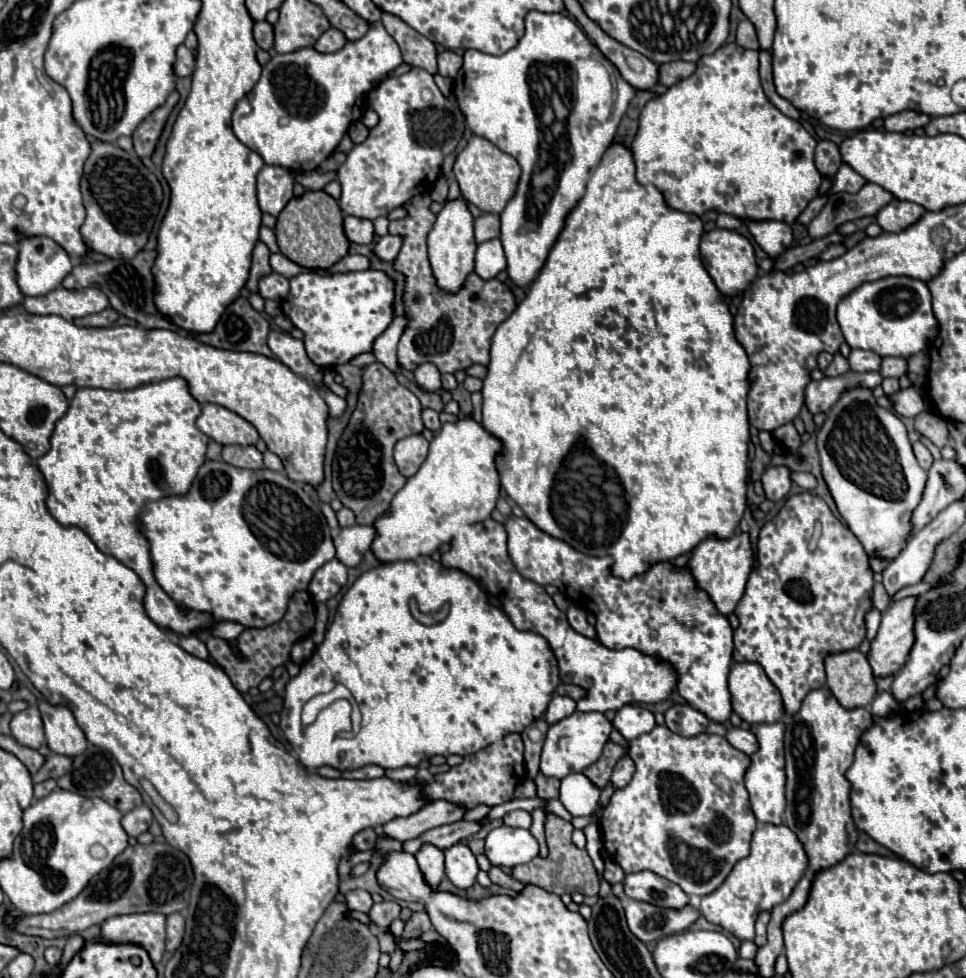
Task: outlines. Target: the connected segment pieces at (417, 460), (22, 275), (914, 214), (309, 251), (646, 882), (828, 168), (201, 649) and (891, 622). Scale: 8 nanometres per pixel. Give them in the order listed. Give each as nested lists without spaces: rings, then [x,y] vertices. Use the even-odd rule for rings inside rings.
[[[415,434],[399,440],[395,446],[395,462],[401,474],[407,478],[413,476],[425,462],[427,452],[429,452],[429,442],[423,438],[423,434]]]
[[[17,232],[17,234],[19,234],[19,244],[17,244],[19,256],[17,256],[17,264],[15,264],[15,274],[17,274],[17,286],[21,288],[23,296],[41,296],[41,294],[47,294],[51,290],[59,288],[63,278],[73,268],[71,256],[53,238],[25,236],[21,232]]]
[[[893,200],[893,202],[889,202],[885,208],[879,210],[879,214],[877,214],[877,224],[879,224],[885,232],[905,230],[905,226],[911,226],[913,222],[917,222],[917,218],[921,218],[923,212],[925,212],[925,208],[919,206],[919,204],[915,204],[915,202]]]
[[[323,190],[305,192],[301,198],[293,198],[277,218],[275,236],[281,254],[309,270],[327,270],[335,262],[339,262],[349,250],[349,240],[343,232],[341,208]]]
[[[649,870],[627,874],[623,880],[623,886],[629,898],[643,900],[661,908],[683,908],[689,902],[687,894],[677,884]]]
[[[819,140],[815,148],[815,166],[825,176],[835,176],[839,166],[843,164],[839,148],[831,140]]]
[[[179,636],[179,646],[181,646],[185,652],[189,652],[189,654],[193,654],[193,656],[197,656],[197,658],[203,658],[203,660],[209,658],[207,646],[205,646],[203,640],[199,640],[197,636]]]
[[[903,598],[891,602],[883,612],[883,620],[877,636],[871,640],[867,660],[875,678],[887,678],[907,662],[913,646],[913,608],[915,598]]]

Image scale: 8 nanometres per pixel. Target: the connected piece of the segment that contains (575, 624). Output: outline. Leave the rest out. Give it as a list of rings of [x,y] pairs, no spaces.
[[[571,604],[569,610],[567,610],[567,620],[569,620],[569,624],[571,624],[571,628],[573,628],[575,632],[579,632],[579,634],[583,634],[583,636],[587,636],[587,638],[591,638],[591,640],[597,640],[597,632],[595,632],[595,628],[587,622],[587,612],[585,612],[581,606]]]

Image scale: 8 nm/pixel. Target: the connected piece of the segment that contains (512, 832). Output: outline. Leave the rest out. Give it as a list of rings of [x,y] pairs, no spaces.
[[[501,826],[491,830],[485,838],[485,854],[491,864],[513,868],[531,862],[539,854],[539,844],[529,830]]]

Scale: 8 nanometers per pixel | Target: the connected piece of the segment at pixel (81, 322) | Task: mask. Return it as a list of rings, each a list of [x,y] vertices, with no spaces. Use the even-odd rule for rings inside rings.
[[[105,308],[103,312],[99,312],[99,314],[91,314],[91,316],[83,316],[83,318],[75,318],[73,320],[73,324],[75,326],[111,326],[115,320],[119,318],[119,314],[117,314],[117,310],[113,310],[113,308]]]

